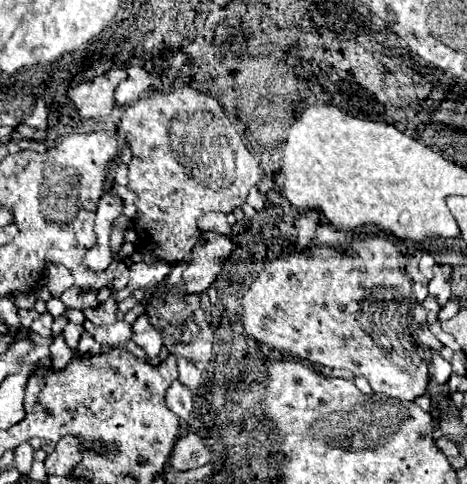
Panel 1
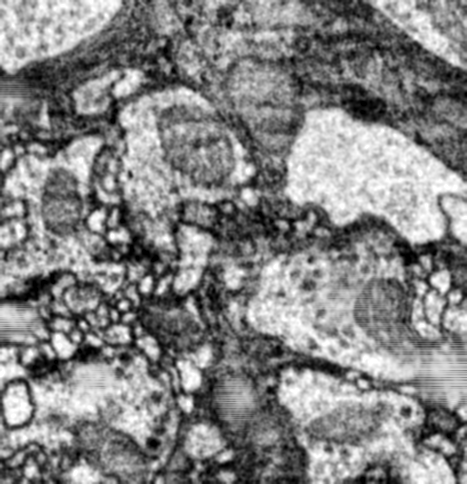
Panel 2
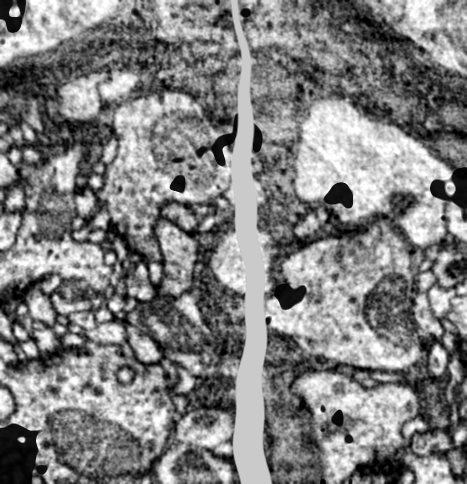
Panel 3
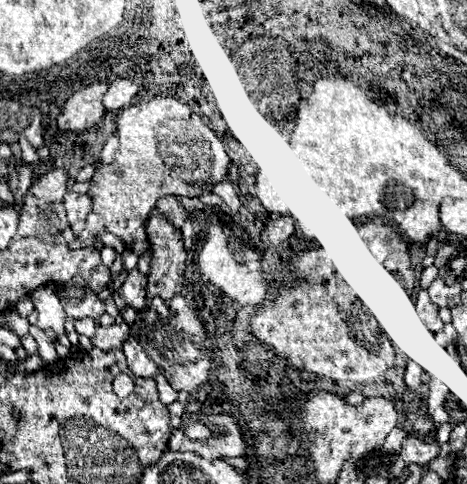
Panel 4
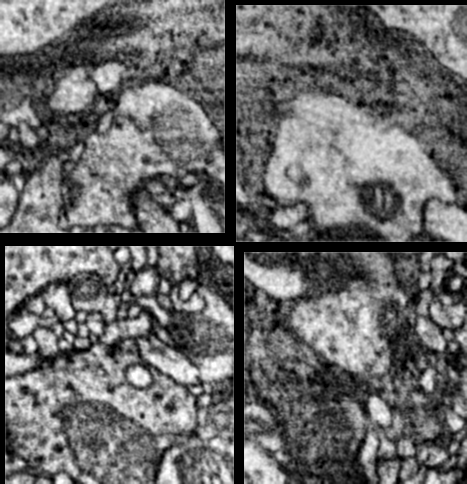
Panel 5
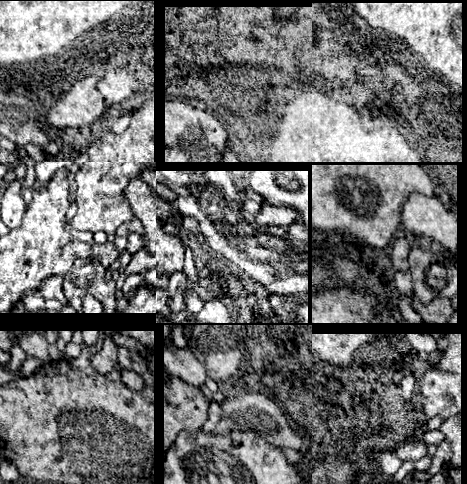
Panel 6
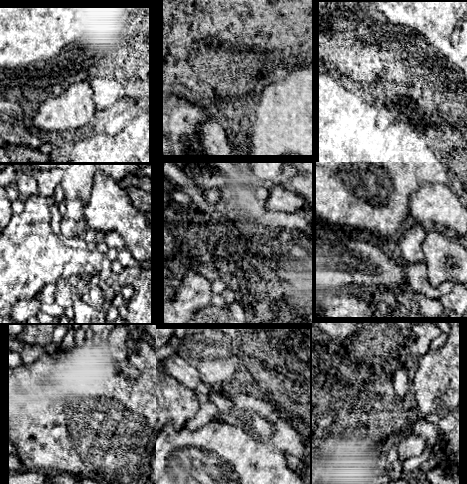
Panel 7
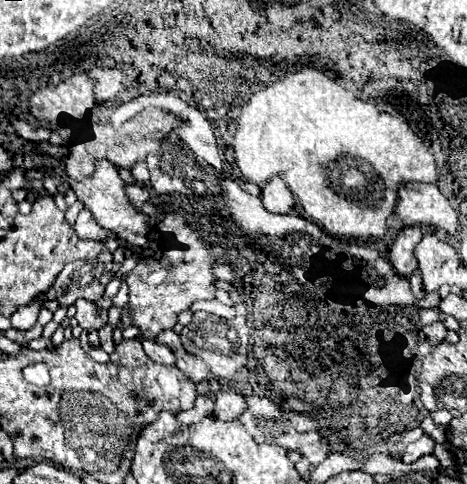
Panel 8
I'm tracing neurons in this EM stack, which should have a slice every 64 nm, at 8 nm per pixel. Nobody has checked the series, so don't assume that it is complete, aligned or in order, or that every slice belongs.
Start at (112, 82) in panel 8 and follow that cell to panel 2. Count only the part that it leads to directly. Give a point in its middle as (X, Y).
(133, 79)

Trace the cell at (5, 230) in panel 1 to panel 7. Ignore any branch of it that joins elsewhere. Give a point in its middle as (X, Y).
(0, 209)

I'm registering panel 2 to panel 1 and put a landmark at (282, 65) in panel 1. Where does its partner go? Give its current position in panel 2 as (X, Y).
(287, 75)

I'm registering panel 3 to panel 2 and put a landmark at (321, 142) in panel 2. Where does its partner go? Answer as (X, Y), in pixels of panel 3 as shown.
(333, 143)

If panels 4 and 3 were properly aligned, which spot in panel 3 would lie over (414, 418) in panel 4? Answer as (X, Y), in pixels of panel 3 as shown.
(424, 409)

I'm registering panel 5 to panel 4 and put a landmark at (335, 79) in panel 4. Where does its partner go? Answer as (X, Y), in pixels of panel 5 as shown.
(323, 100)

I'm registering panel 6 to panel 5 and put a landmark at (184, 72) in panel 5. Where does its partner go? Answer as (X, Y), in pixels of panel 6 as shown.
(207, 90)

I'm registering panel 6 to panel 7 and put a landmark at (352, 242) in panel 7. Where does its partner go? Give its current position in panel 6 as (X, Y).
(335, 250)

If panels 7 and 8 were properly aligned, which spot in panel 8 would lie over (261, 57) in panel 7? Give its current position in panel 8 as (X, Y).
(253, 64)

